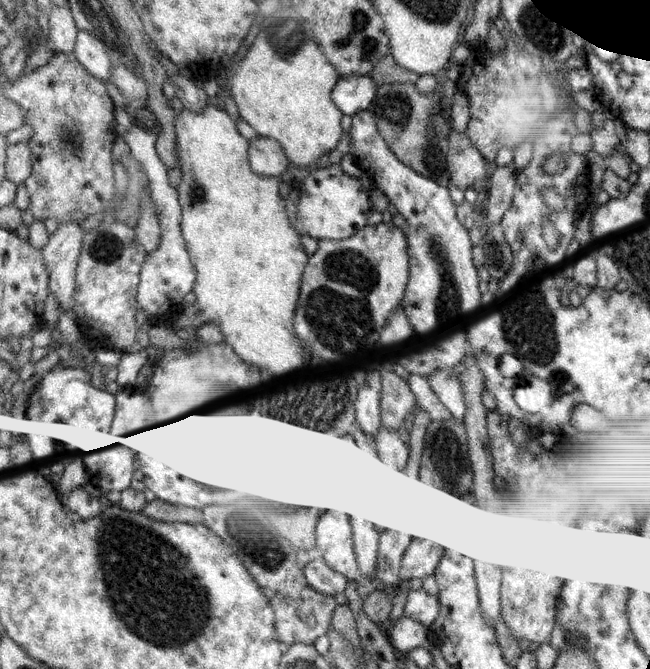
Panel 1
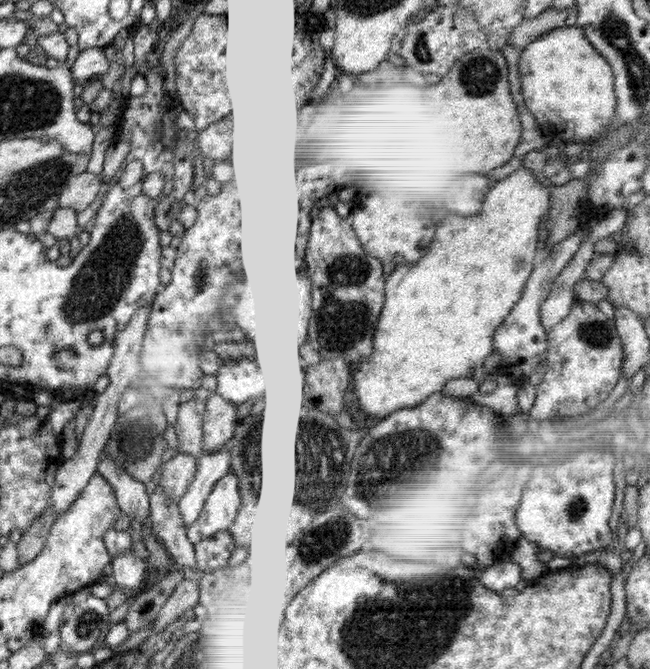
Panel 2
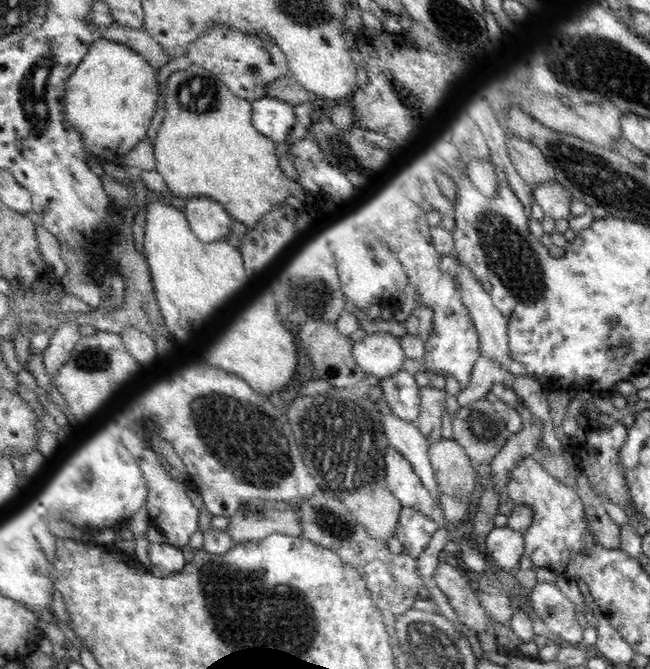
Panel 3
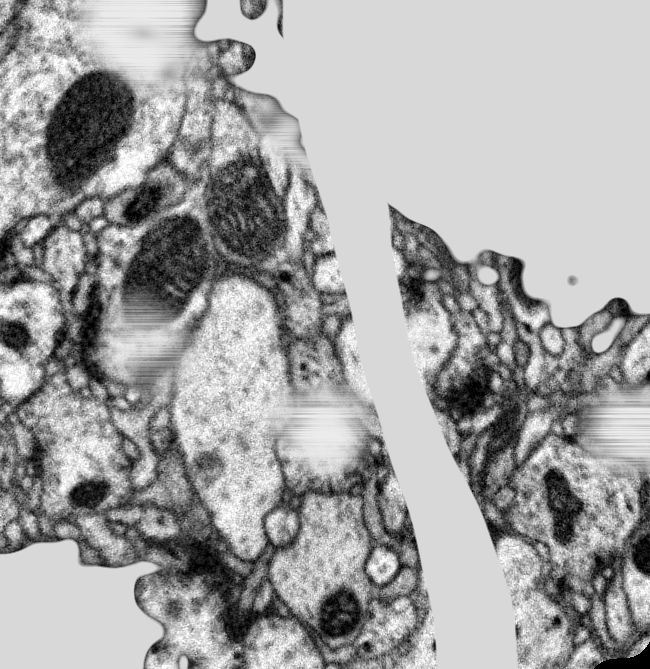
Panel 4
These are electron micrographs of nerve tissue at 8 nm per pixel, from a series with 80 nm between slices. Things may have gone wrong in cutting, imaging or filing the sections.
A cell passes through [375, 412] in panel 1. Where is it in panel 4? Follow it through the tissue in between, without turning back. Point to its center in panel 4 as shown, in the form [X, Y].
[324, 237]

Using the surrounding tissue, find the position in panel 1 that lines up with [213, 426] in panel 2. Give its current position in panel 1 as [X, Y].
[374, 394]

